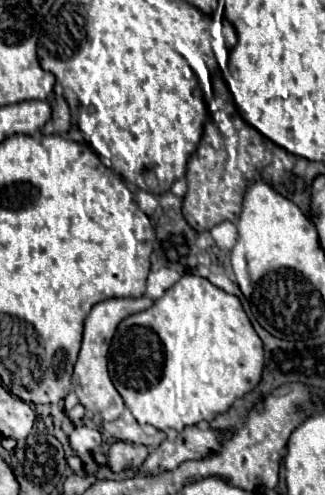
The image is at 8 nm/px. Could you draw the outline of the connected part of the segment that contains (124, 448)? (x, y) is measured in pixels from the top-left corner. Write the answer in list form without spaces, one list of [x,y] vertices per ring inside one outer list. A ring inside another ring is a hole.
[[[116,441],[108,453],[108,467],[114,473],[120,473],[124,469],[138,469],[146,457],[148,457],[148,449],[144,445]]]

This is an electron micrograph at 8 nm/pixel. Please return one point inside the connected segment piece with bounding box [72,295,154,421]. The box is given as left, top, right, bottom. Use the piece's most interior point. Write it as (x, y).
(91, 381)

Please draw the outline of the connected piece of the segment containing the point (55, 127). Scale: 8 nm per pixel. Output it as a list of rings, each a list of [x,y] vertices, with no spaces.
[[[53,97],[50,101],[52,107],[51,119],[44,125],[44,135],[64,135],[71,126],[71,115],[68,104],[62,97]]]

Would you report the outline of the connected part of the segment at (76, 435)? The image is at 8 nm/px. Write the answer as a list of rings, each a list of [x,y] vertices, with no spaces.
[[[78,425],[70,433],[70,447],[74,449],[74,453],[78,457],[82,457],[84,453],[90,453],[94,449],[98,449],[100,443],[102,443],[102,437],[100,437],[98,429],[90,429],[86,425]]]

